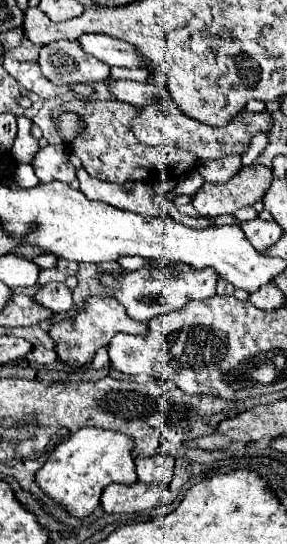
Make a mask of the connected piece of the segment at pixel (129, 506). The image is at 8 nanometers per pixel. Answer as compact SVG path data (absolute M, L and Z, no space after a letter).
M135 481L133 485L111 483L101 495L101 507L107 513L135 513L153 509L161 499L161 491L161 485L141 485L141 481Z

